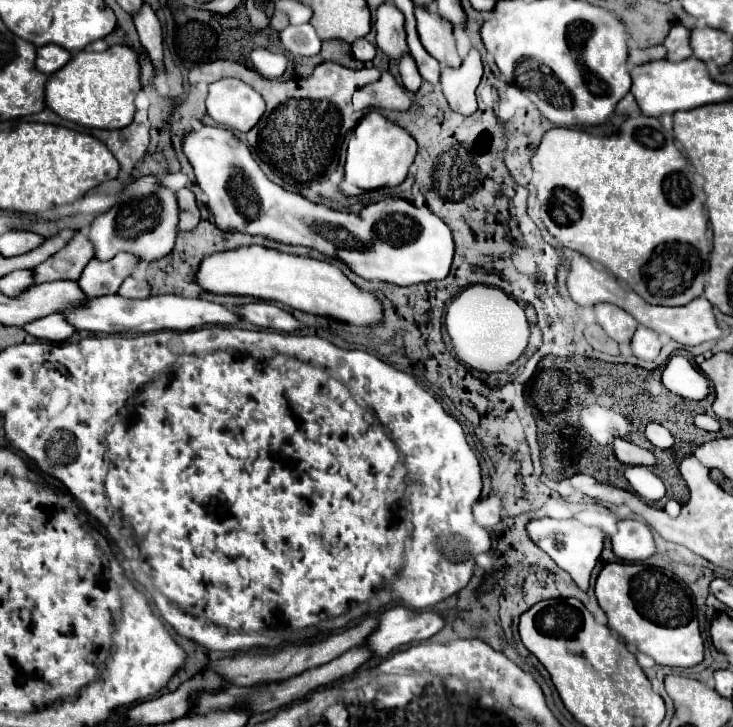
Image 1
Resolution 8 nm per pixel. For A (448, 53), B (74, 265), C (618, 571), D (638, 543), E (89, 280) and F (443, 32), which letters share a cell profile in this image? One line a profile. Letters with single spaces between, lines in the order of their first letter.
A F
B
C
D
E

